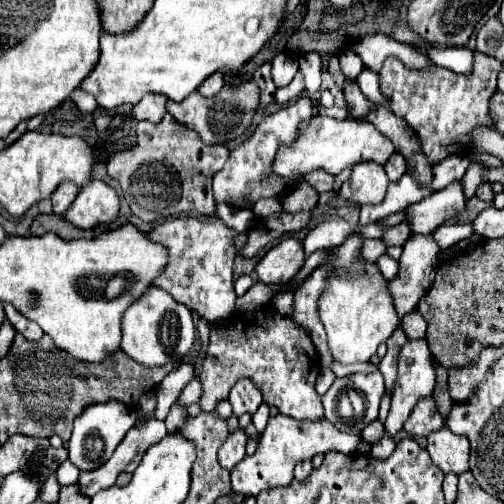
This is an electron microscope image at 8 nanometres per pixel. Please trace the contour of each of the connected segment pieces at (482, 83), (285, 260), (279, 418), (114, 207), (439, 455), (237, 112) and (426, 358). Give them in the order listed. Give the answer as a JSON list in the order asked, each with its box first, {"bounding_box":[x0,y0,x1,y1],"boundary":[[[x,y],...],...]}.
[{"bounding_box":[379,51,501,165],"boundary":[[[475,51],[471,73],[453,73],[445,67],[431,67],[431,71],[409,71],[405,63],[399,59],[387,59],[379,71],[379,89],[389,99],[389,109],[407,121],[407,125],[419,135],[419,143],[423,143],[423,155],[427,155],[427,163],[435,165],[437,161],[451,155],[469,155],[471,153],[471,133],[477,127],[493,127],[493,117],[489,115],[489,99],[497,91],[497,75],[501,71],[501,63],[489,55]]]},{"bounding_box":[255,237,303,283],"boundary":[[[287,237],[257,263],[255,273],[263,283],[285,283],[299,273],[303,263],[303,243],[297,237]]]},{"bounding_box":[231,413,363,497],"boundary":[[[279,413],[275,417],[269,417],[269,423],[267,423],[265,431],[261,433],[257,451],[251,457],[245,457],[243,461],[239,461],[231,469],[233,491],[241,493],[241,495],[253,495],[253,497],[257,497],[265,489],[285,487],[287,483],[291,483],[291,479],[293,479],[293,467],[299,461],[311,459],[313,455],[327,453],[327,451],[339,451],[339,453],[349,455],[349,453],[355,453],[355,449],[359,447],[361,441],[363,441],[361,435],[343,433],[333,423],[329,423],[327,419],[297,421],[297,419],[291,419],[289,415],[281,415]]]},{"bounding_box":[65,181,119,229],"boundary":[[[91,181],[81,187],[79,195],[65,213],[65,219],[79,229],[91,229],[95,225],[111,223],[119,213],[119,197],[103,181]]]},{"bounding_box":[427,427,469,473],"boundary":[[[447,427],[443,431],[435,431],[427,435],[427,451],[433,463],[443,473],[463,473],[469,471],[469,439],[463,435],[455,435]]]},{"bounding_box":[167,81,259,143],"boundary":[[[245,81],[241,85],[225,85],[215,97],[203,97],[199,91],[193,91],[181,103],[175,101],[167,103],[167,111],[173,115],[173,119],[185,125],[187,129],[197,131],[203,143],[235,141],[249,129],[257,107],[259,107],[259,87],[255,81]]]},{"bounding_box":[385,339,435,437],"boundary":[[[409,339],[399,353],[399,369],[397,369],[397,379],[393,385],[391,393],[391,409],[385,421],[385,431],[393,437],[397,431],[403,429],[403,423],[407,421],[409,413],[413,411],[415,403],[421,397],[431,397],[435,389],[435,367],[431,363],[431,351],[427,339]]]}]

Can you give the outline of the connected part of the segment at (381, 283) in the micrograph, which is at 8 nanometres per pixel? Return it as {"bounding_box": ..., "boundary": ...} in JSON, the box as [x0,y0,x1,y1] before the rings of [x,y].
{"bounding_box":[319,259,399,365],"boundary":[[[369,259],[363,275],[339,275],[335,279],[327,279],[327,291],[319,295],[319,317],[325,325],[333,357],[343,365],[369,361],[379,343],[385,343],[387,337],[391,337],[391,333],[399,327],[399,317],[387,287],[387,279],[377,263]]]}

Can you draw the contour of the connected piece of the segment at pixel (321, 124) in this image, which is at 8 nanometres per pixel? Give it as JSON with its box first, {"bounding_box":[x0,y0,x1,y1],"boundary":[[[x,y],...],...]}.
{"bounding_box":[269,115,395,183],"boundary":[[[313,115],[311,123],[307,123],[307,127],[303,127],[303,131],[301,131],[299,139],[295,139],[295,143],[279,147],[269,175],[283,179],[283,183],[291,183],[291,181],[295,183],[297,179],[305,177],[311,171],[317,171],[317,169],[337,175],[345,167],[353,167],[361,161],[375,161],[379,165],[385,165],[393,153],[395,153],[395,145],[389,139],[385,139],[375,129],[375,125],[371,125],[367,121],[355,121],[355,119],[337,121],[331,117]]]}

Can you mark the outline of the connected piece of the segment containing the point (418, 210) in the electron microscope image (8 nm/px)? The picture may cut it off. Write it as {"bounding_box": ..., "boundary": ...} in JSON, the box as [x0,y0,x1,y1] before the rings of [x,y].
{"bounding_box":[405,181,467,233],"boundary":[[[461,181],[451,183],[443,191],[425,197],[423,201],[411,203],[405,207],[405,221],[409,223],[413,233],[431,233],[435,231],[447,217],[459,213],[465,207],[467,199],[461,191]]]}

